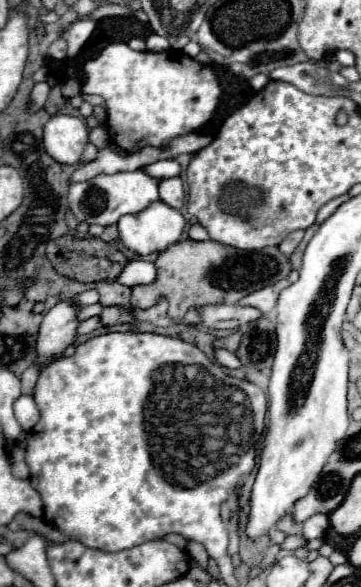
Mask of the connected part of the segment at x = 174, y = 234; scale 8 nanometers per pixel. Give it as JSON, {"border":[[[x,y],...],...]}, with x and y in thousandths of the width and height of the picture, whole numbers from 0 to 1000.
{"border":[[[429,344],[418,348],[418,354],[402,354],[385,365],[363,365],[363,368],[341,368],[330,378],[330,409],[368,426],[385,436],[413,436],[424,429],[452,429],[463,426],[474,416],[490,416],[501,405],[501,395],[512,388],[512,371],[501,368],[496,358],[463,351],[457,344]]]}

